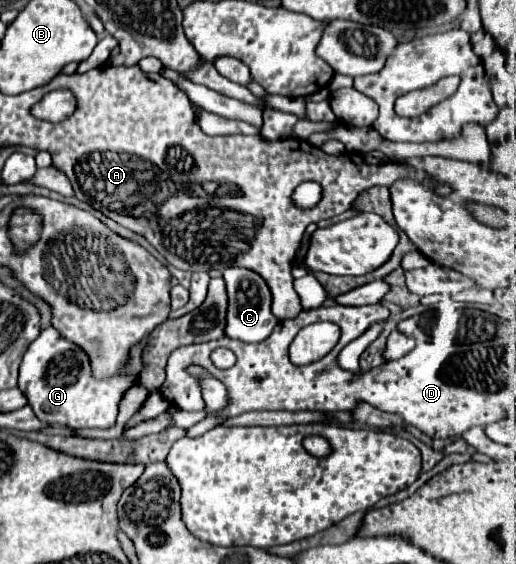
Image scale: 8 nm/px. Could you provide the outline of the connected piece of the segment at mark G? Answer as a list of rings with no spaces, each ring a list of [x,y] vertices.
[[[48,327],[40,331],[38,339],[32,341],[28,351],[24,353],[18,387],[28,397],[28,403],[34,409],[36,417],[40,421],[46,421],[48,425],[64,425],[70,429],[84,427],[108,429],[116,421],[120,399],[132,385],[138,385],[140,373],[144,369],[142,363],[144,347],[146,339],[136,343],[128,353],[126,365],[116,375],[106,379],[94,379],[90,359],[84,353],[84,349],[64,339],[54,327]]]

